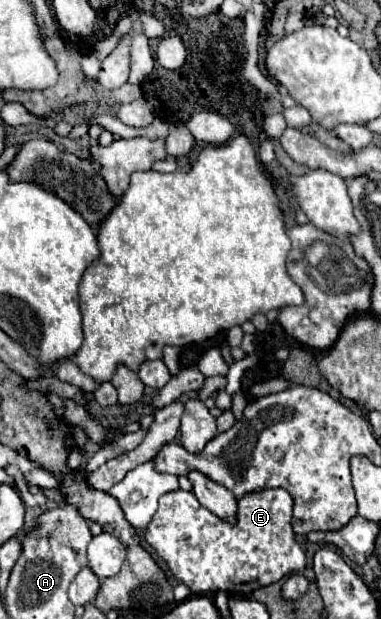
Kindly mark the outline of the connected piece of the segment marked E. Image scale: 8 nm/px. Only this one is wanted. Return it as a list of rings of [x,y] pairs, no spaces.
[[[177,489],[165,493],[159,499],[159,509],[147,527],[145,539],[157,551],[157,555],[167,561],[171,573],[181,583],[185,583],[193,595],[209,591],[215,593],[219,589],[227,593],[249,595],[259,587],[277,583],[279,579],[301,573],[307,567],[305,551],[295,541],[295,533],[291,529],[291,509],[293,509],[293,499],[285,489],[263,489],[259,493],[251,493],[239,499],[237,525],[227,525],[225,521],[219,521],[209,509],[205,509],[193,493]]]

